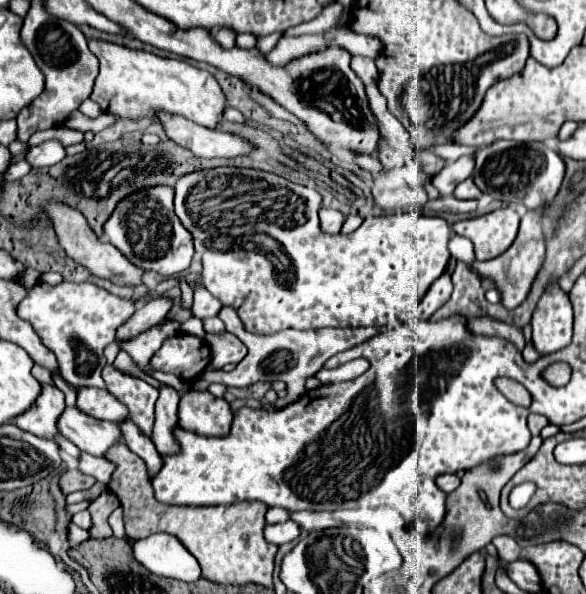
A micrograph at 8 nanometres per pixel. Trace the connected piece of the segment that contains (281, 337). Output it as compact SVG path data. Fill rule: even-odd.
M222 307L220 315L218 315L226 329L230 333L234 333L246 347L248 347L248 353L246 357L234 367L234 371L208 371L204 375L200 375L196 379L196 383L192 385L194 391L208 391L208 387L212 383L222 383L226 387L248 387L256 381L262 381L262 379L280 379L284 381L287 386L288 395L285 398L278 398L272 405L277 409L282 409L294 403L298 400L298 397L306 391L304 389L304 383L308 377L312 377L314 373L318 373L324 365L326 359L330 359L332 355L344 351L344 349L350 349L352 345L358 345L362 341L366 341L368 337L374 337L378 335L382 329L376 327L376 329L318 329L318 331L296 331L296 329L286 329L286 331L280 331L280 333L274 333L274 335L254 335L254 333L248 333L238 315L234 313L234 309L230 307Z

